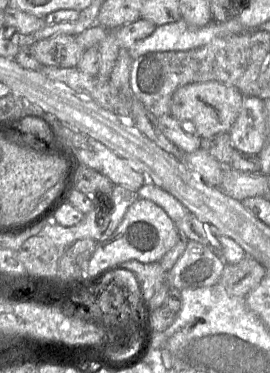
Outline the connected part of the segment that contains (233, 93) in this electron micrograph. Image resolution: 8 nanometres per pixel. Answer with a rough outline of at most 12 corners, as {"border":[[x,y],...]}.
{"border":[[218,81],[190,83],[170,113],[200,138],[229,132],[244,95]]}

